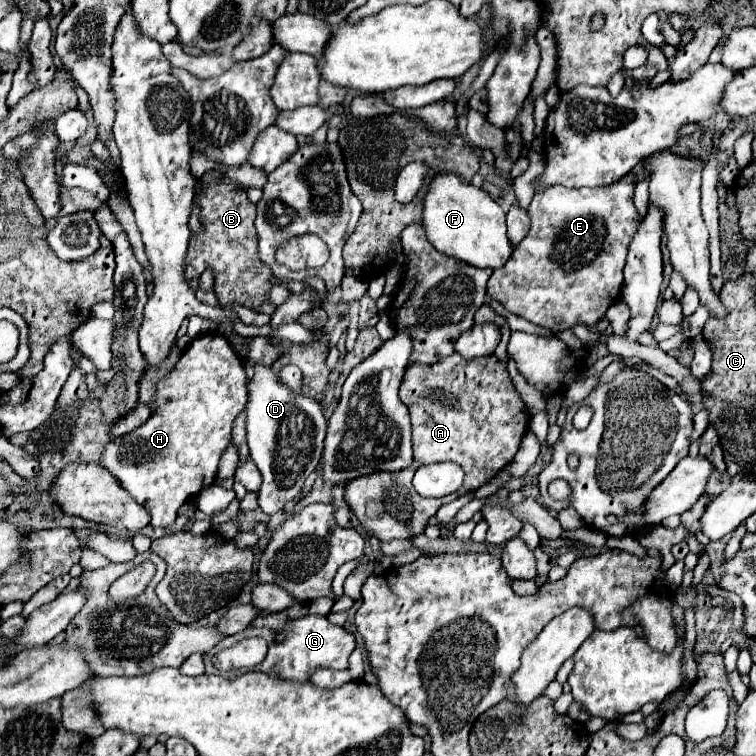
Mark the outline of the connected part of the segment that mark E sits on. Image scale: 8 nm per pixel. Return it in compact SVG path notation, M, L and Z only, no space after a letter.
M627 174L613 186L597 190L549 186L543 192L537 192L529 206L529 234L515 246L509 262L503 268L493 270L487 282L487 292L491 294L491 298L499 300L509 312L541 328L547 328L553 334L563 332L577 322L587 324L595 332L595 326L603 318L605 310L619 300L627 248L641 222L633 206L633 190L635 182L631 174Z

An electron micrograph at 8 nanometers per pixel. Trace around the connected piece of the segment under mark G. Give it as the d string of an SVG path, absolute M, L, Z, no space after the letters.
M309 614L305 618L293 620L287 626L287 636L283 642L275 640L273 630L269 628L247 628L235 636L225 638L225 642L221 642L221 646L217 646L219 650L229 648L229 644L237 644L243 638L253 638L253 636L263 636L269 642L269 654L267 658L255 666L253 670L261 670L261 672L275 672L281 678L289 678L289 680L299 680L305 682L311 678L311 672L319 666L323 668L333 668L333 670L345 670L349 666L349 650L355 648L355 636L349 634L343 626L331 624L325 616L315 616Z

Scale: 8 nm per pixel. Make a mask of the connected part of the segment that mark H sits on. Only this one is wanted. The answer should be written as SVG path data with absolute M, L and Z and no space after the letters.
M219 332L195 338L183 352L177 366L155 386L155 408L145 424L133 432L105 444L99 466L111 472L123 490L127 490L151 514L151 526L167 528L177 518L177 508L215 482L219 456L231 442L231 424L247 404L247 384L243 360Z

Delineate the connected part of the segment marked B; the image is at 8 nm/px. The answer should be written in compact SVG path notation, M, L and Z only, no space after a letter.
M219 182L219 184L211 184L211 186L201 186L201 184L197 184L199 188L201 188L201 196L197 198L197 202L201 204L201 222L203 222L203 226L205 226L205 232L203 234L199 234L199 236L191 236L191 240L189 240L189 254L187 254L187 266L185 266L185 276L191 280L191 278L199 278L201 276L201 272L209 266L213 272L215 272L215 292L217 292L217 298L219 298L219 304L221 306L231 306L231 304L239 304L239 306L247 306L247 308L251 308L251 310L255 310L255 312L261 312L261 314L273 314L275 310L277 310L277 306L275 304L271 304L271 300L269 300L269 290L273 288L273 272L269 270L269 266L259 258L259 248L257 248L257 234L255 234L255 230L253 230L253 220L255 220L255 204L251 204L249 200L247 200L247 194L245 194L245 190L243 188L239 188L239 186L235 186L235 184L227 184L227 182Z

